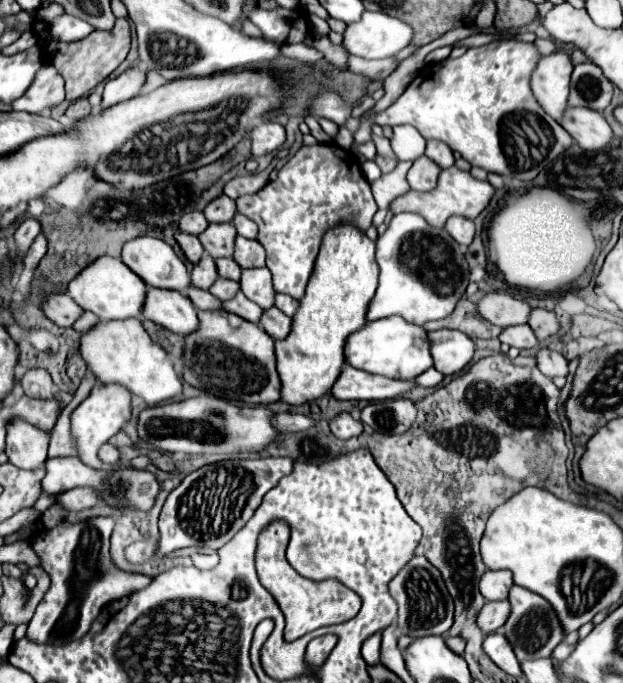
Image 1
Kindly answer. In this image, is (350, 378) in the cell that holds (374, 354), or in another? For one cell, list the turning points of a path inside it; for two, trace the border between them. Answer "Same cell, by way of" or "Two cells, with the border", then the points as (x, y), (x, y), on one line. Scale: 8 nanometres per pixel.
Two cells, with the border (345, 364), (349, 364), (350, 366), (352, 366), (352, 368), (357, 368), (358, 370), (369, 372), (370, 374), (385, 376), (389, 379), (414, 381)

